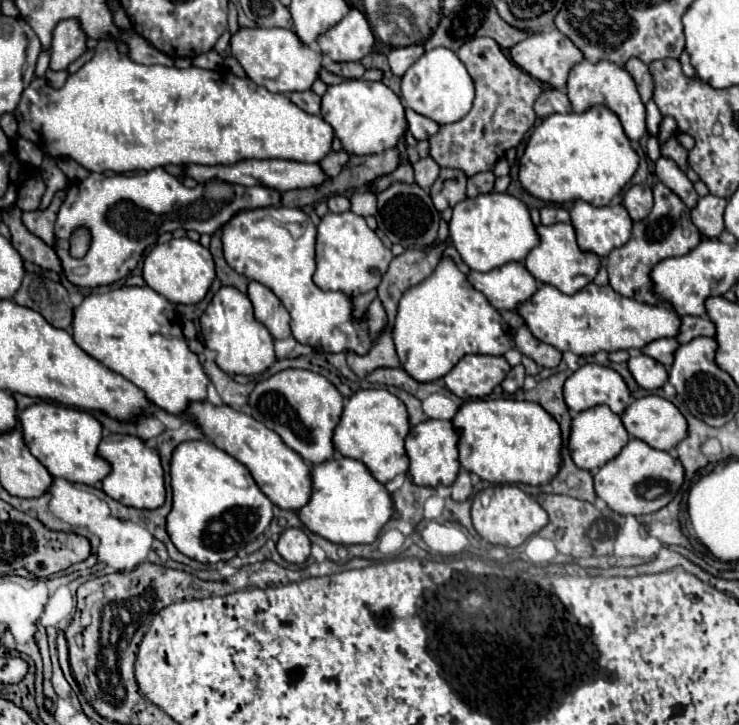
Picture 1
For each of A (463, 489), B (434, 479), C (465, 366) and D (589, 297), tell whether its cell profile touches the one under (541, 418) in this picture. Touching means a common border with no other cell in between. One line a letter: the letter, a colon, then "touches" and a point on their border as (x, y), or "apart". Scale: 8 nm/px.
A: touches (467, 471)
B: touches (456, 444)
C: touches (475, 398)
D: apart

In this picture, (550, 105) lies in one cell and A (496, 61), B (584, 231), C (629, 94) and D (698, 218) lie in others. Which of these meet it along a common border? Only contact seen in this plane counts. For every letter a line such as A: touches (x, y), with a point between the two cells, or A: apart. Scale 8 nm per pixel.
A: touches (535, 102)
B: apart
C: touches (569, 100)
D: apart

